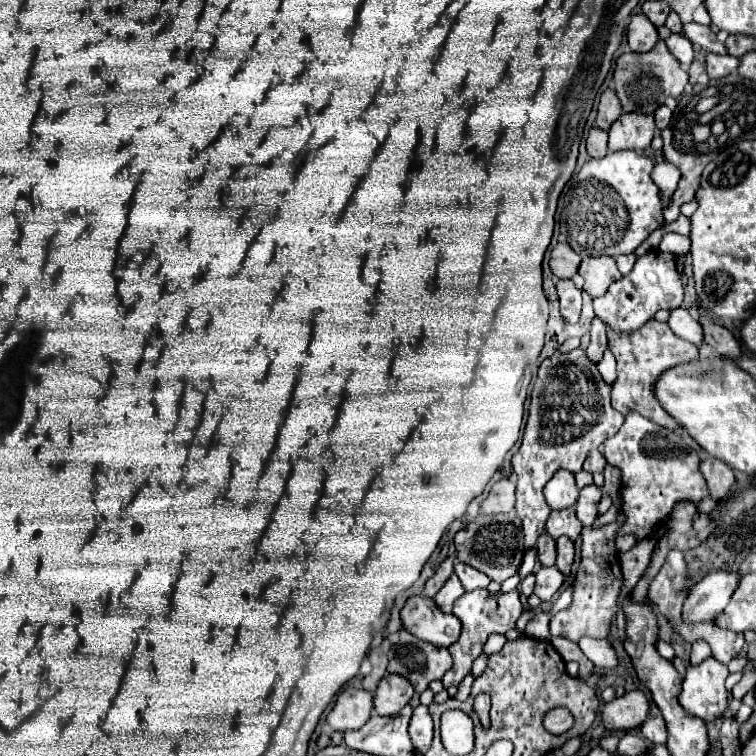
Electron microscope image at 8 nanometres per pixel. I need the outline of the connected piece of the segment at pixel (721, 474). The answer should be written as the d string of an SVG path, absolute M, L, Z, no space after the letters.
M705 456L699 464L699 470L701 470L701 474L707 482L707 490L709 490L709 496L713 500L719 500L719 498L727 496L727 492L735 484L733 470L725 462L721 462L713 456Z

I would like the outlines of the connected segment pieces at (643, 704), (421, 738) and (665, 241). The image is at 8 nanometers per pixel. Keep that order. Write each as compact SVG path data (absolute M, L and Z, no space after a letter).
M641 690L625 692L621 698L605 704L603 708L603 726L609 732L617 730L635 730L643 724L649 714L649 702Z
M417 706L413 710L411 722L409 722L409 736L419 754L425 754L429 750L431 738L433 738L433 720L427 712L427 706Z
M665 234L661 238L661 244L659 244L659 250L661 252L671 252L671 254L677 254L677 256L683 256L689 252L689 244L691 240L681 236L681 234Z

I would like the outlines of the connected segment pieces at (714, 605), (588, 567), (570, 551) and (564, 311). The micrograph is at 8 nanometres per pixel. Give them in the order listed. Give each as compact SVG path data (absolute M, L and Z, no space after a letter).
M711 572L701 582L697 582L685 604L683 604L683 622L685 624L697 624L697 622L713 622L717 614L723 612L727 606L733 590L737 588L739 576L737 572Z
M619 516L613 524L599 526L599 528L583 528L581 538L581 564L575 578L575 590L573 590L573 604L557 614L553 614L549 628L551 636L561 636L567 640L577 642L581 636L591 638L605 638L609 634L611 618L617 610L617 596L621 590L621 566L615 552L615 532L623 524L623 516Z
M561 536L561 538L557 540L557 568L559 568L565 576L569 576L569 572L571 572L573 554L575 554L573 542L571 542L567 536Z
M559 280L557 294L559 294L559 304L561 304L561 316L569 324L575 324L581 314L581 290L575 286L573 280Z

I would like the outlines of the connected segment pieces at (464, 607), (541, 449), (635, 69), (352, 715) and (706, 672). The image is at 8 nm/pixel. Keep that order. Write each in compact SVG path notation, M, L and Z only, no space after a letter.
M473 590L473 592L465 592L453 606L453 614L461 620L463 630L461 636L455 644L449 646L449 652L453 656L453 668L443 676L443 686L445 690L449 686L459 686L459 682L471 672L473 660L483 652L483 646L489 638L489 634L505 634L507 630L515 628L517 618L523 612L523 604L519 598L519 590L511 590L507 594L497 592L491 594L489 590Z
M581 348L571 350L567 354L555 352L551 358L543 360L539 366L539 374L531 392L531 404L529 404L529 418L523 434L523 442L519 452L513 456L513 472L519 476L517 480L517 516L523 520L523 534L525 534L525 546L535 546L547 516L551 512L549 504L543 498L543 486L549 482L549 478L559 470L567 468L569 472L583 470L583 462L589 454L589 450L603 444L607 438L615 436L615 432L623 424L623 414L617 412L611 406L611 386L607 386L597 370L597 364L591 364L587 360L585 352Z
M659 40L651 52L621 54L615 62L615 72L613 72L615 92L621 100L623 112L643 112L643 114L653 114L655 108L665 104L669 96L679 98L683 94L687 78L689 78L687 72L681 68L679 60L675 60L675 56L667 50L663 40Z
M347 688L337 696L337 702L327 716L327 724L339 732L359 730L369 720L371 712L373 712L373 694L367 690Z
M707 658L697 666L689 664L683 680L683 690L679 694L679 704L703 722L719 718L727 710L727 676L727 666L715 658Z

